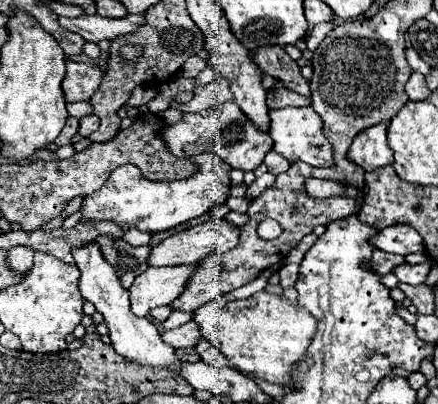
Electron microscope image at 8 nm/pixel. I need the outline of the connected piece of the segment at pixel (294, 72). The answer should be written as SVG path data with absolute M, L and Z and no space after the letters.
M261 47L255 55L255 63L261 67L263 73L283 81L287 89L297 91L299 95L309 97L309 81L301 75L299 65L285 53L281 47Z

